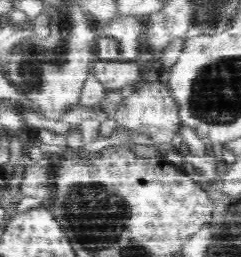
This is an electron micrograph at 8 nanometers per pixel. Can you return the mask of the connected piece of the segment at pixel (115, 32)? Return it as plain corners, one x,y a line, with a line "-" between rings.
113,16
105,23
94,24
93,30
98,37
112,38
118,42
121,61
137,62
143,58
140,52
143,26
139,17

